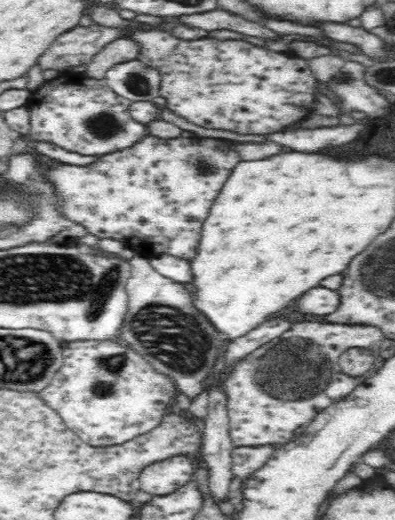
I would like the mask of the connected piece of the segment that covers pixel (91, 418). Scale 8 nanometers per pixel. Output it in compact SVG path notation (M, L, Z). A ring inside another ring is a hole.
M77 339L69 341L63 349L63 363L53 375L49 387L44 387L39 395L53 407L57 415L65 421L65 426L76 434L84 444L91 447L109 447L131 440L140 434L158 427L171 411L171 401L175 400L178 389L159 370L155 371L147 359L121 341L111 339Z

